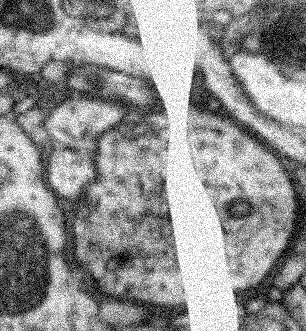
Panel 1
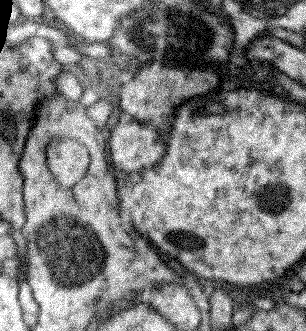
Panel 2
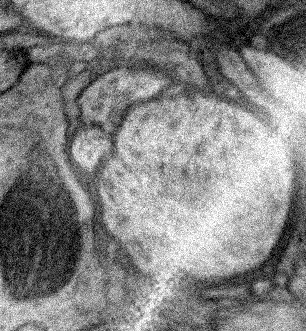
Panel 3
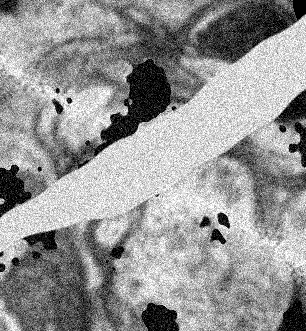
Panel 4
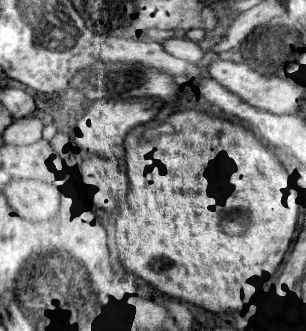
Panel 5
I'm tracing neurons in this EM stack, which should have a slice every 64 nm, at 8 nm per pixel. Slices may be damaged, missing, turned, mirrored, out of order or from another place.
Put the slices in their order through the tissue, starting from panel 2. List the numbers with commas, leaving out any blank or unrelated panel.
2, 5, 1, 3, 4

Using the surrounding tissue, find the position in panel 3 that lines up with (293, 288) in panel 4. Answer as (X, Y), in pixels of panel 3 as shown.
(287, 205)

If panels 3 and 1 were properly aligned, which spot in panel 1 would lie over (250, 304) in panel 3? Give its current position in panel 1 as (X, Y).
(247, 321)

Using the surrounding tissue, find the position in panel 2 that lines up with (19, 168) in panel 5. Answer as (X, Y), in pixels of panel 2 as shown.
(55, 116)

